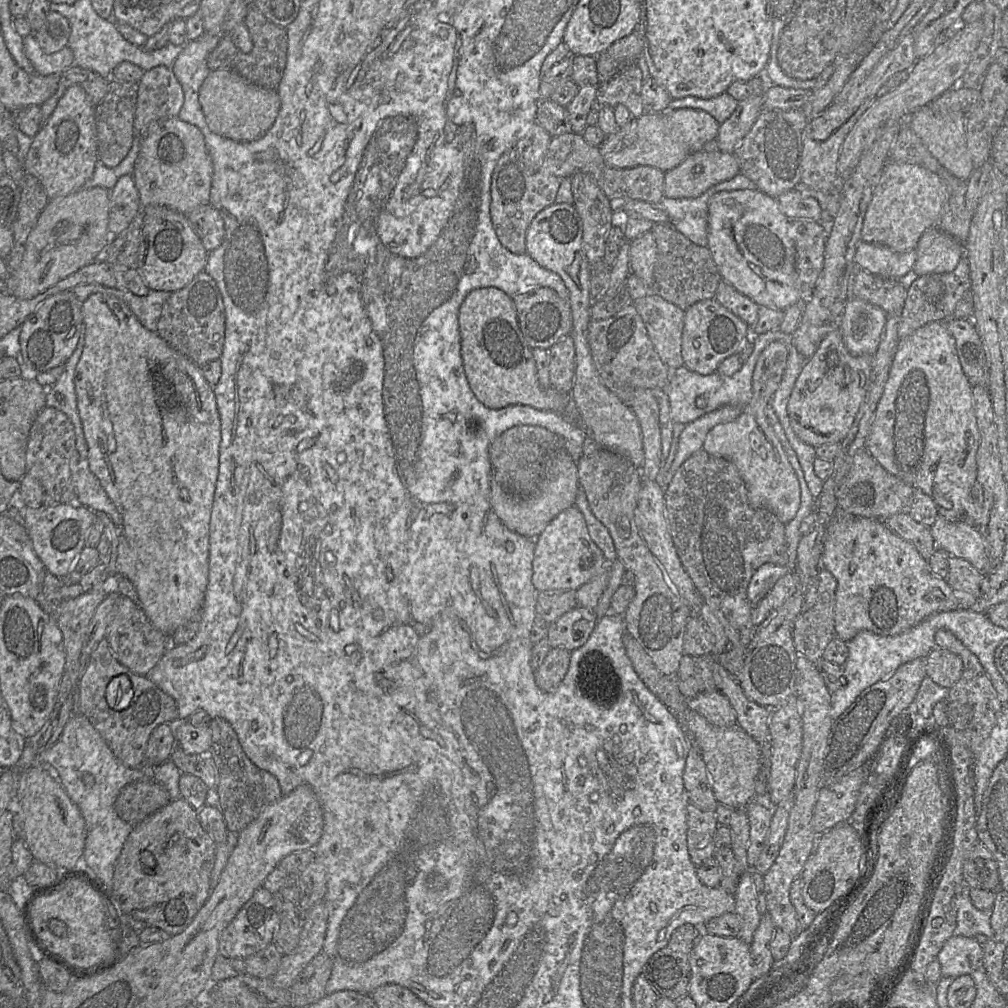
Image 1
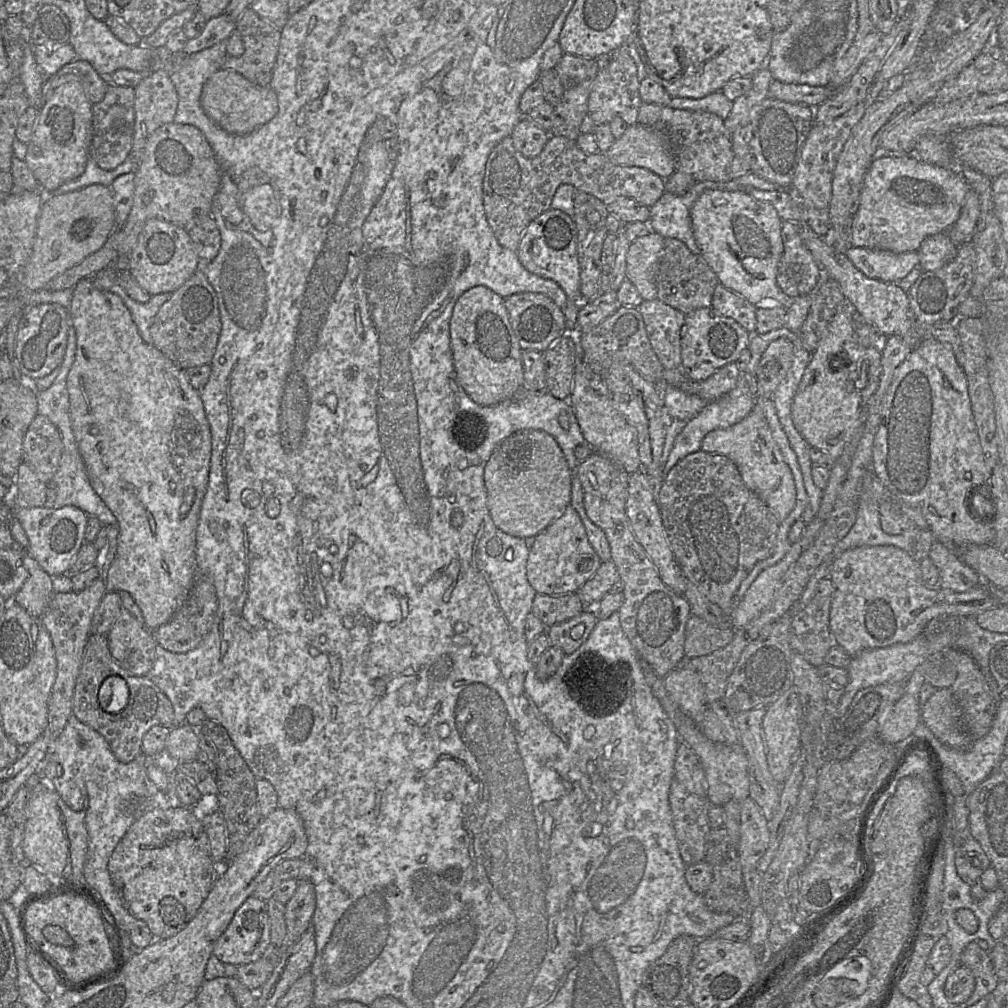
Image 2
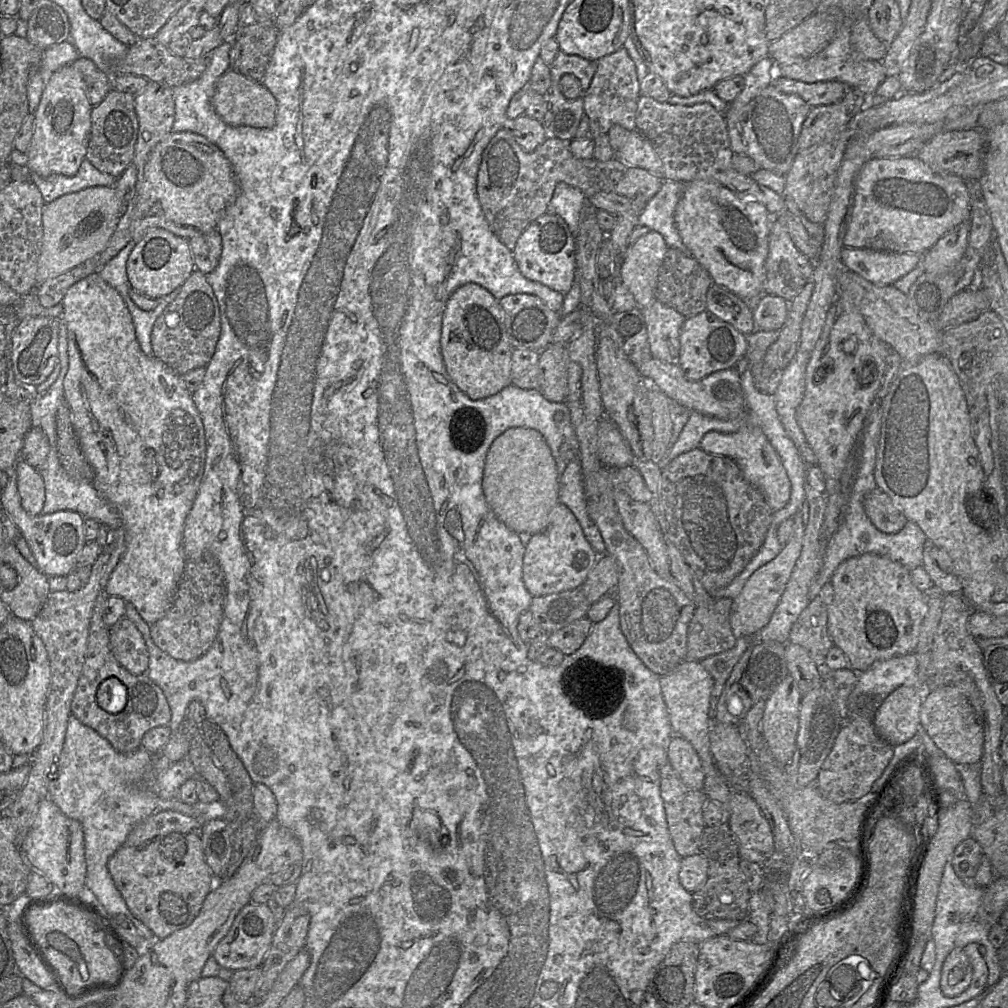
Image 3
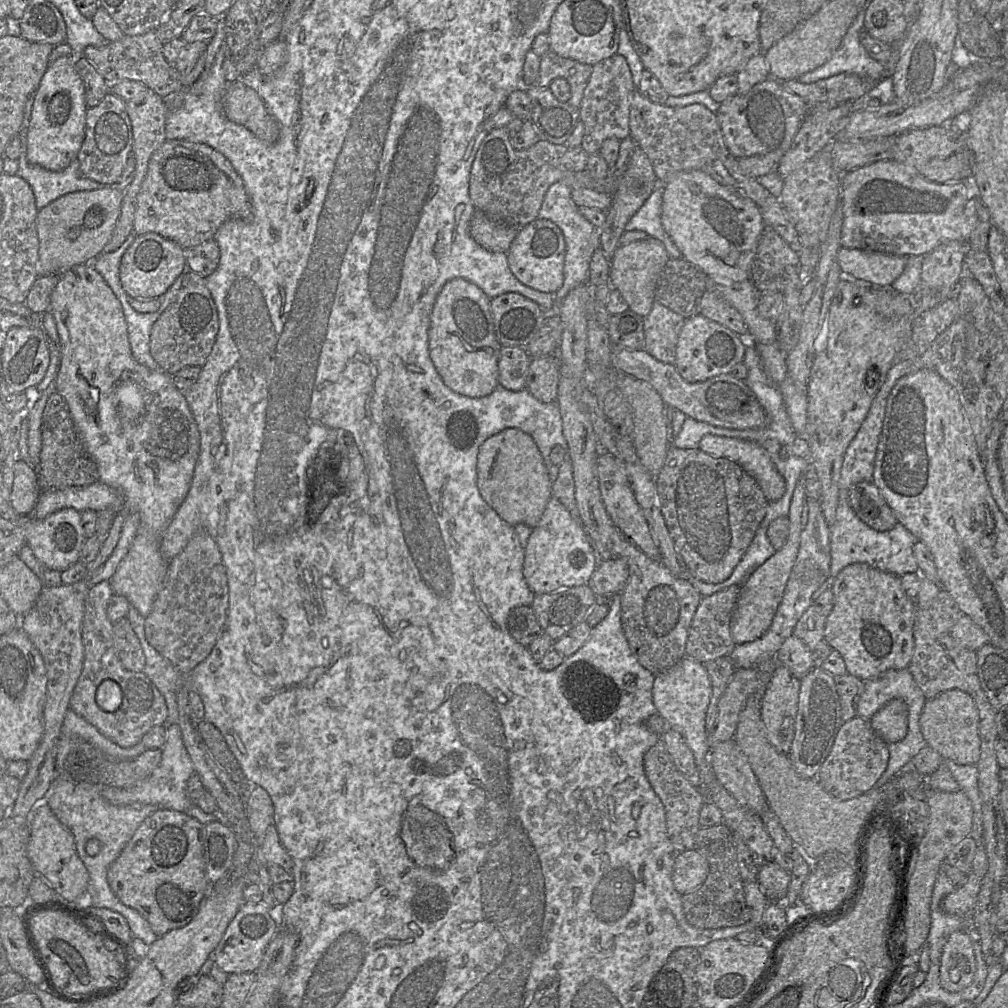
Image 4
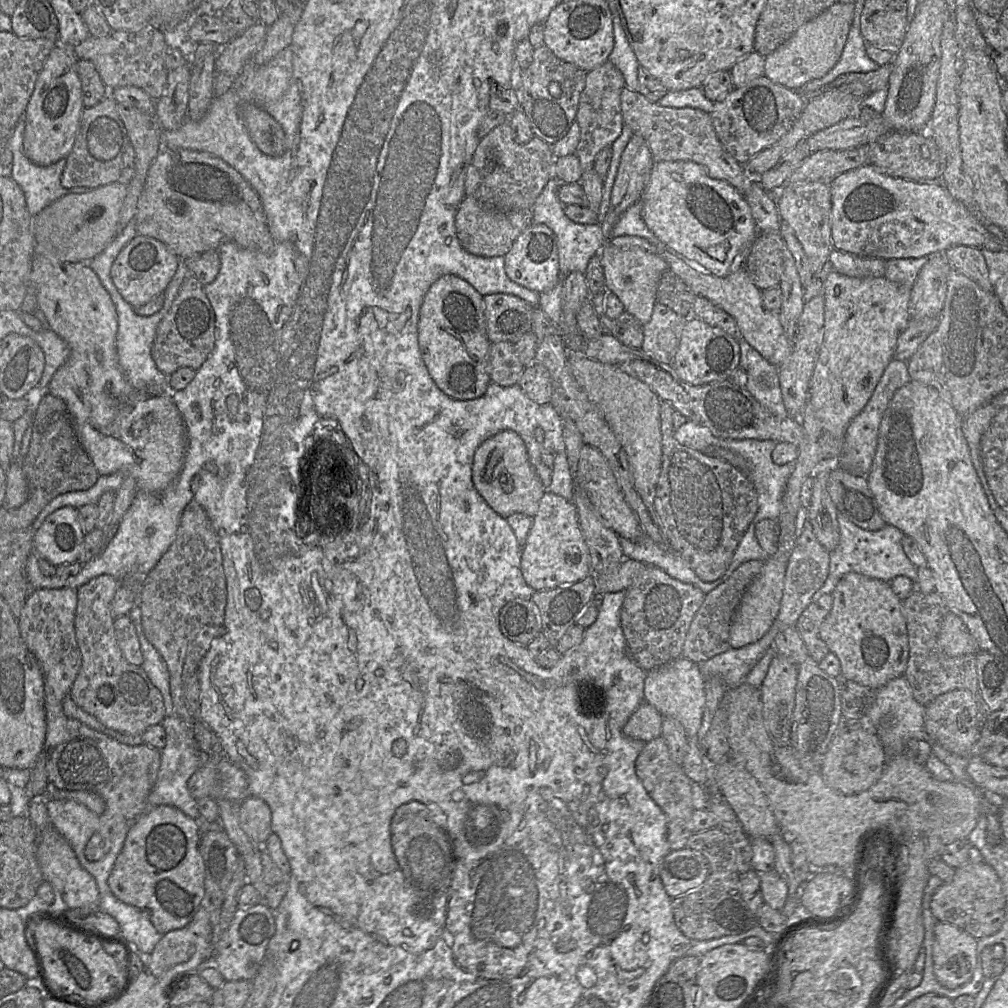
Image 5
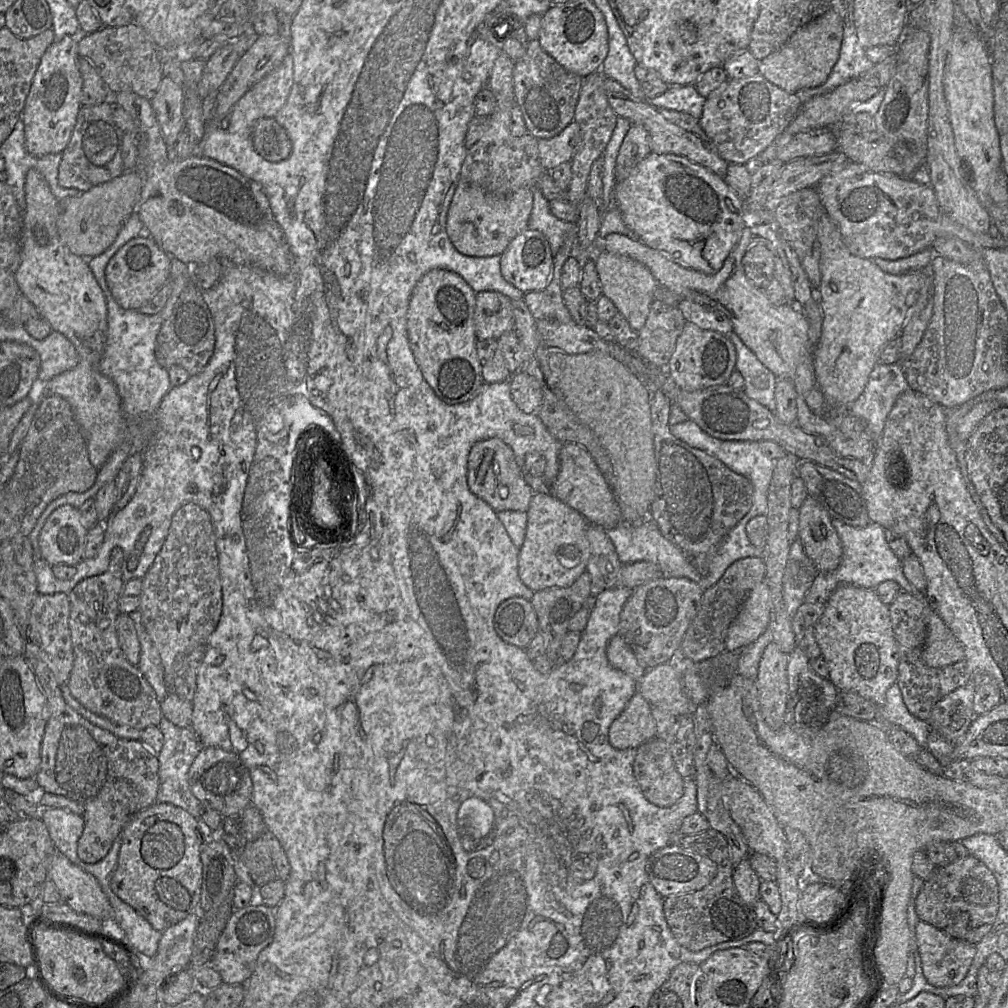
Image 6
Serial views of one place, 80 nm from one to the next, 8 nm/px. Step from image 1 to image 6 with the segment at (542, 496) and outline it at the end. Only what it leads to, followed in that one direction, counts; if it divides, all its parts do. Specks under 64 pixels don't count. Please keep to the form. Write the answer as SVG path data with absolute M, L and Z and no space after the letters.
M497 437L478 441L472 446L468 456L467 482L469 489L496 513L505 510L527 512L534 495L512 449Z

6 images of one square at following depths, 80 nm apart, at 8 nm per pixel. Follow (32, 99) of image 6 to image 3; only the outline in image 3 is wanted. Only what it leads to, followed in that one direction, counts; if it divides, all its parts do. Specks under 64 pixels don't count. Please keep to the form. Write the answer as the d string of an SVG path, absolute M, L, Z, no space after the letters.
M72 64L47 75L40 104L35 113L33 136L26 153L27 167L42 177L74 176L85 160L91 133L91 112L85 82Z

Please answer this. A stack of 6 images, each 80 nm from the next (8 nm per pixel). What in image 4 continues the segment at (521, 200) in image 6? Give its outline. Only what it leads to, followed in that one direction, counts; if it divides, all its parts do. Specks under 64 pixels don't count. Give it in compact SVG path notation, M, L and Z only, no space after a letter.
M475 210L469 225L470 235L475 242L492 252L507 253L519 230L491 220L480 210Z

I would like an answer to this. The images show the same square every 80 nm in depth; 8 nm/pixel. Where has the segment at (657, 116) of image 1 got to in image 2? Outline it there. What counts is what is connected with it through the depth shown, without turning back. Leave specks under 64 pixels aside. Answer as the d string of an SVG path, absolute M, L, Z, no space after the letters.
M634 124L616 139L605 156L615 165L645 168L666 180L676 171L676 160L672 152L672 141L660 131Z

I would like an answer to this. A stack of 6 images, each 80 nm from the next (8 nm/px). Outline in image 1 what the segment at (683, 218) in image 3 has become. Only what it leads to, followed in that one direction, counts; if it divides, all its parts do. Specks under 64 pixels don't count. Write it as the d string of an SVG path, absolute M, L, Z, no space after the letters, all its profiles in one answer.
M758 189L717 192L713 194L708 201L707 222L708 222L707 248L711 252L711 255L716 264L718 272L721 275L722 281L729 283L741 294L754 301L759 307L768 307L785 311L788 307L792 305L800 303L804 304L806 296L801 291L801 285L799 284L797 272L795 269L796 250L794 242L789 235L789 219L781 213L774 197L765 194L759 191Z

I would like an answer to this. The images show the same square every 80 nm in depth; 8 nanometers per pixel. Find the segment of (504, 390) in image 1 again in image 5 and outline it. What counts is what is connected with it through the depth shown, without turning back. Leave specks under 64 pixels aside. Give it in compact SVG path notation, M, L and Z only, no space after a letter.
M444 275L437 279L424 296L418 319L418 344L423 362L436 386L454 400L472 400L482 396L491 383L489 351L483 296L464 279Z

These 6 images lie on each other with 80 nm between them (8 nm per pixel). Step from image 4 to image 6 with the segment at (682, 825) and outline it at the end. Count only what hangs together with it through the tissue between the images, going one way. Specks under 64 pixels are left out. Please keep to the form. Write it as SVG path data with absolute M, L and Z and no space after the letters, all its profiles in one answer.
M659 737L640 745L633 765L645 798L658 807L670 807L684 793L684 778L675 768L669 745Z

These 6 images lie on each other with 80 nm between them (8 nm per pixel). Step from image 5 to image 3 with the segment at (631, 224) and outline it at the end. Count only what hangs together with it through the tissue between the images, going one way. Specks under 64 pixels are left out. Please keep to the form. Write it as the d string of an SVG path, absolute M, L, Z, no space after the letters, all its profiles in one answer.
M666 180L661 189L648 201L640 213L637 225L659 233L668 248L675 248L692 256L683 244L674 224L674 211L686 183Z

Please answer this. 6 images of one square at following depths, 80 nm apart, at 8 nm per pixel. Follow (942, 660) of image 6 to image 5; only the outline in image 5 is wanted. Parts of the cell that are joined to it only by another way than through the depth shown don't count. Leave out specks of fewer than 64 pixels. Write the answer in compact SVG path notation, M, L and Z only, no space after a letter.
M948 612L942 622L938 644L950 657L976 655L980 648L962 619Z

